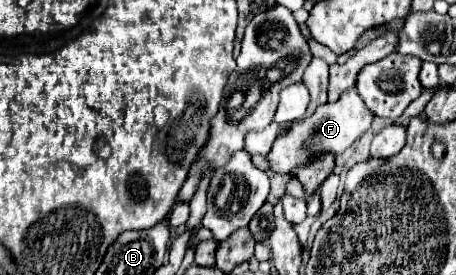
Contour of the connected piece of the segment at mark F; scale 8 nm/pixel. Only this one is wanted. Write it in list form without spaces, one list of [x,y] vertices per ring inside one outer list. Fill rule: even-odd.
[[[353,86],[347,92],[343,92],[337,102],[319,106],[313,116],[293,124],[287,134],[279,134],[267,156],[269,166],[275,172],[295,174],[295,166],[301,166],[301,162],[307,162],[311,156],[321,156],[323,152],[339,156],[345,148],[349,148],[359,136],[363,136],[371,128],[371,122],[373,112],[365,106],[363,98],[357,92],[357,86]]]

